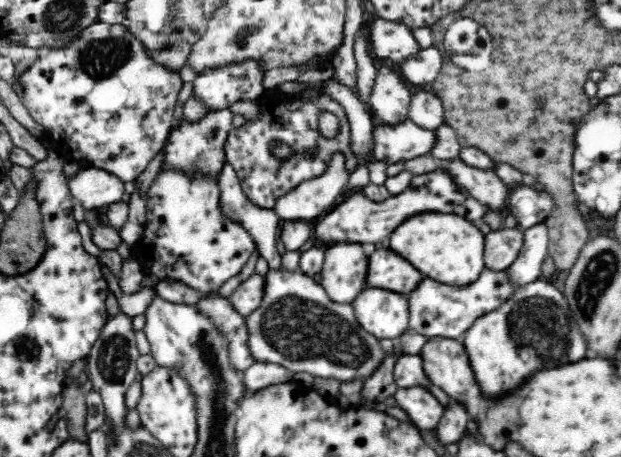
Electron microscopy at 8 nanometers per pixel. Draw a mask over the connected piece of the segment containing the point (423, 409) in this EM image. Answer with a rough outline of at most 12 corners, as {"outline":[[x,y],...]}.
{"outline":[[425,385],[398,387],[398,406],[431,430],[443,404]]}

